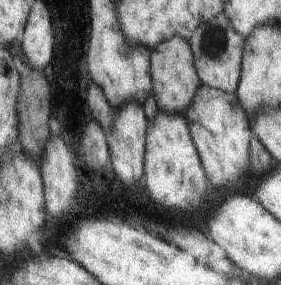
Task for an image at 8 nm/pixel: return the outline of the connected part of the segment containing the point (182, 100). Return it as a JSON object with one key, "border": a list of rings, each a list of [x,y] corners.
{"border":[[[176,35],[154,48],[153,73],[157,99],[162,109],[170,112],[187,112],[199,88],[204,84],[197,65],[197,54],[193,42],[187,36]]]}

